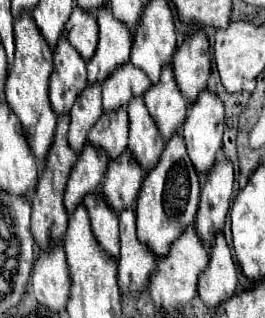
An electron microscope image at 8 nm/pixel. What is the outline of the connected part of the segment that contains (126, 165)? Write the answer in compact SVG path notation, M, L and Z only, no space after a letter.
M128 149L116 159L108 161L102 193L116 213L122 213L124 207L134 207L138 189L142 185L142 175L142 167Z

